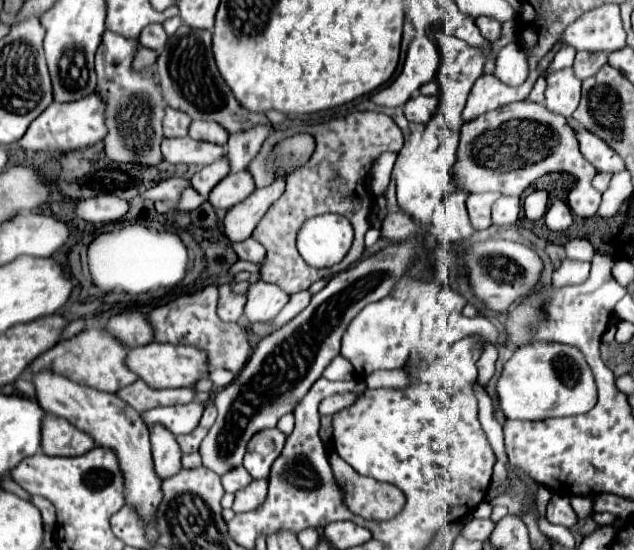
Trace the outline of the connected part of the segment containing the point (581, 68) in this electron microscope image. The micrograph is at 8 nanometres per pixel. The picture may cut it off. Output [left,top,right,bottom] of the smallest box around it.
[572,52,608,80]

